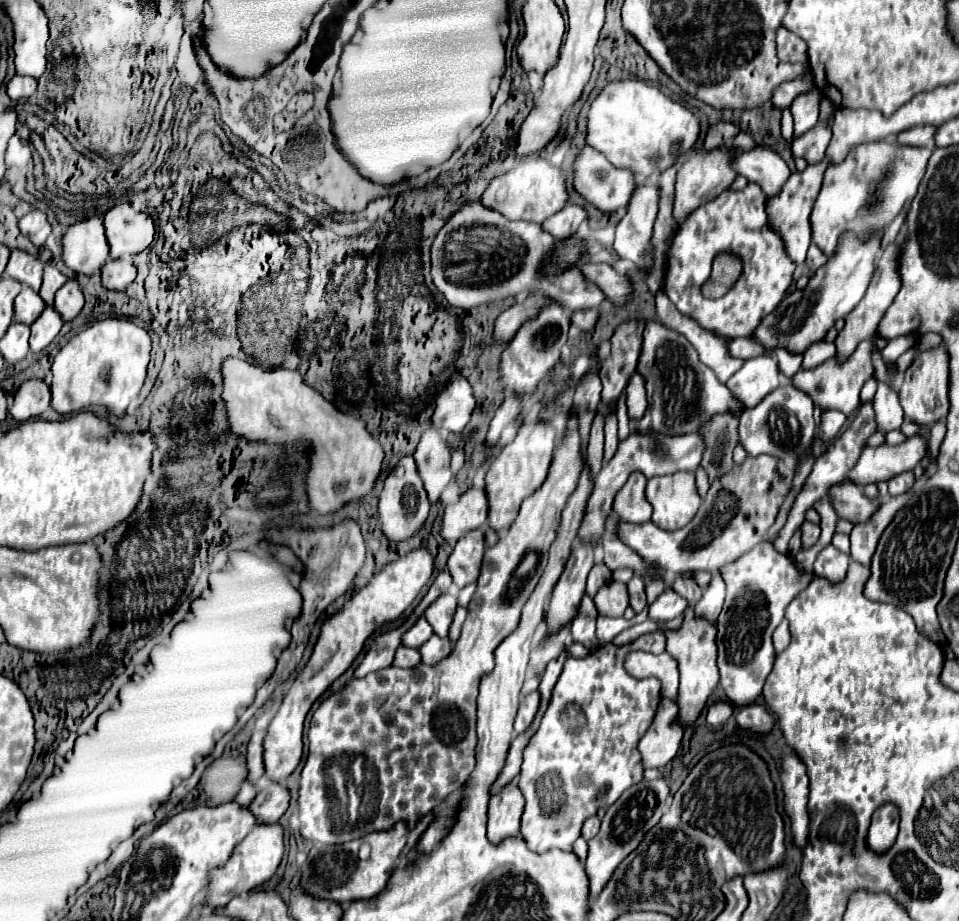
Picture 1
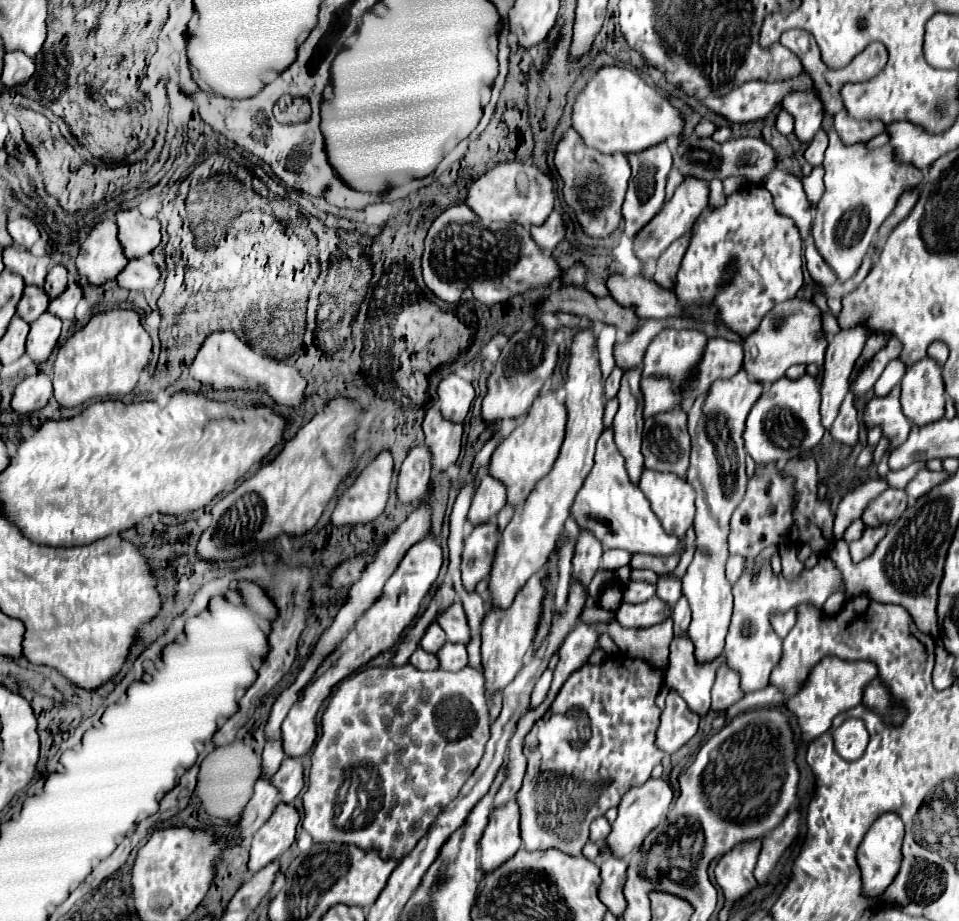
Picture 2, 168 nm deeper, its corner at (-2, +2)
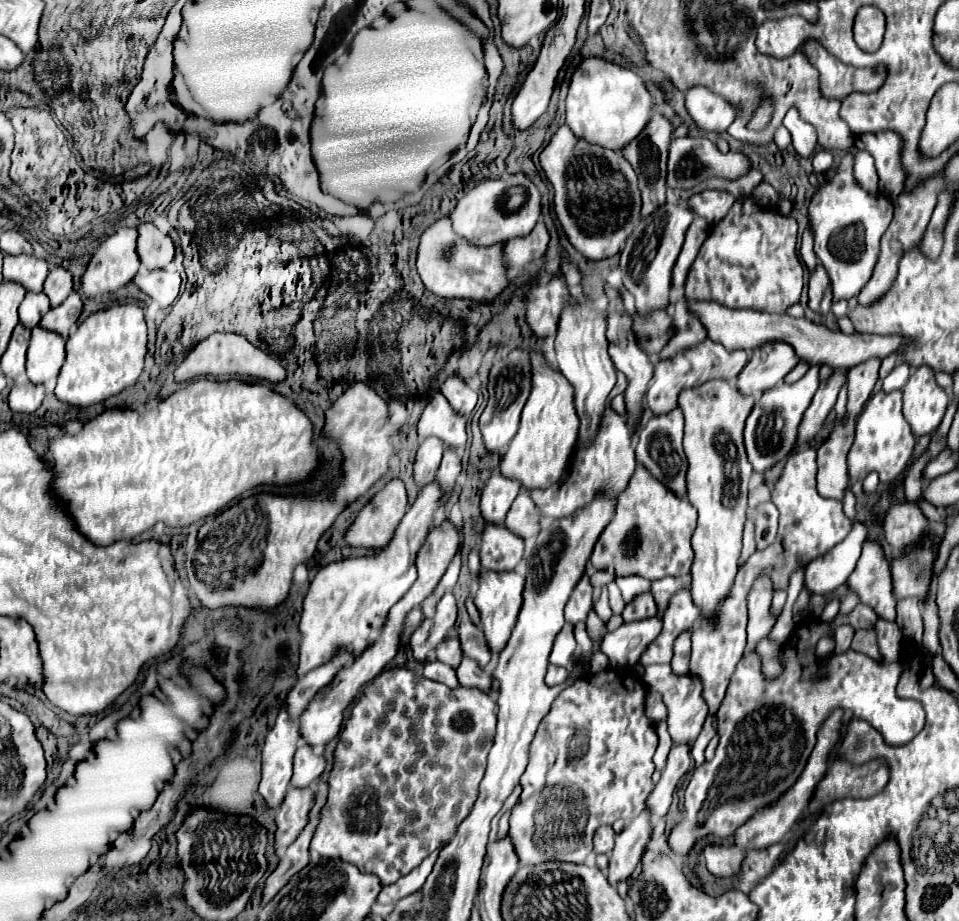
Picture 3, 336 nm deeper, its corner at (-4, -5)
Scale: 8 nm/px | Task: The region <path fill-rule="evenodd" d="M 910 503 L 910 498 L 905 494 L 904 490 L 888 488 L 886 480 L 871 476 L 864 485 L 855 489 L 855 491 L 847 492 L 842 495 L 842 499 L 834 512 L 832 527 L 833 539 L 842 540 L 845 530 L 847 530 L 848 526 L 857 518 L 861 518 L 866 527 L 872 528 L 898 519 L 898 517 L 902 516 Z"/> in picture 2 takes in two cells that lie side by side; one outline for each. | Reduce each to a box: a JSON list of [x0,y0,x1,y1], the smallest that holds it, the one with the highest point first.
[[832,477,888,540],[860,488,910,528]]

